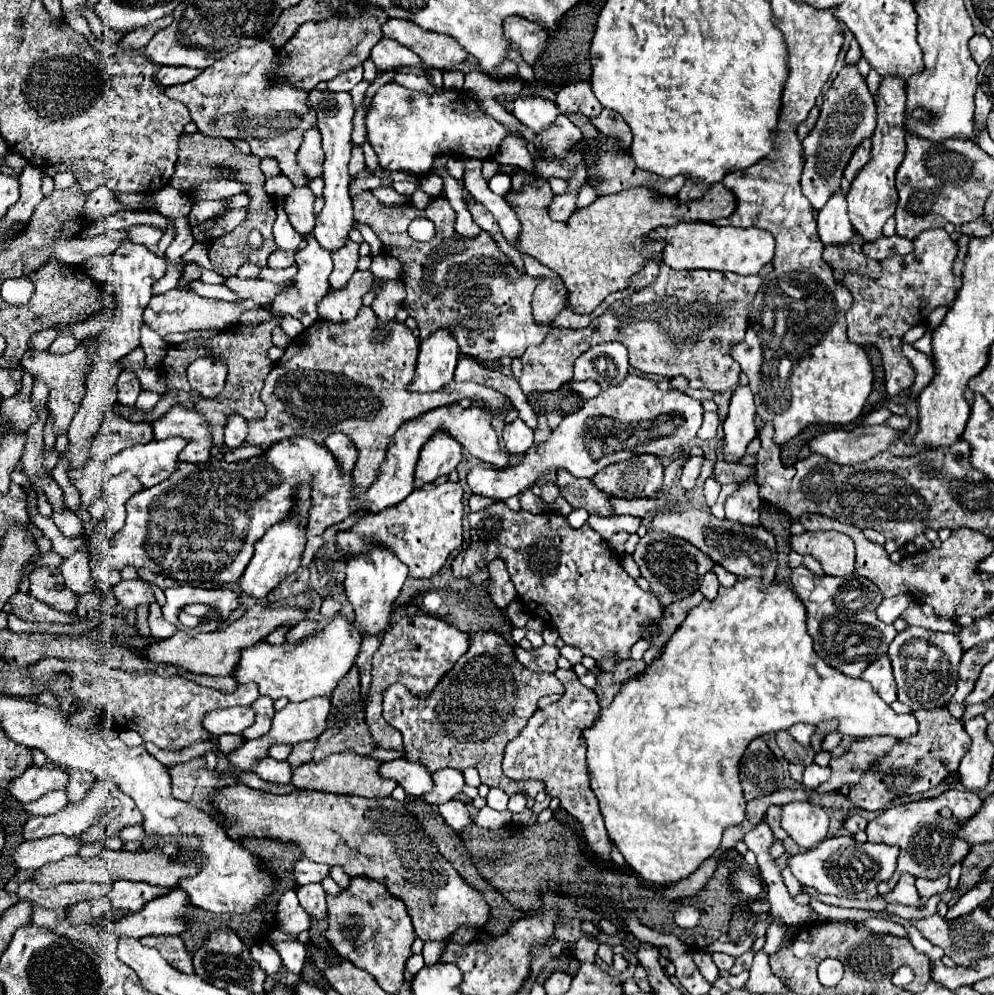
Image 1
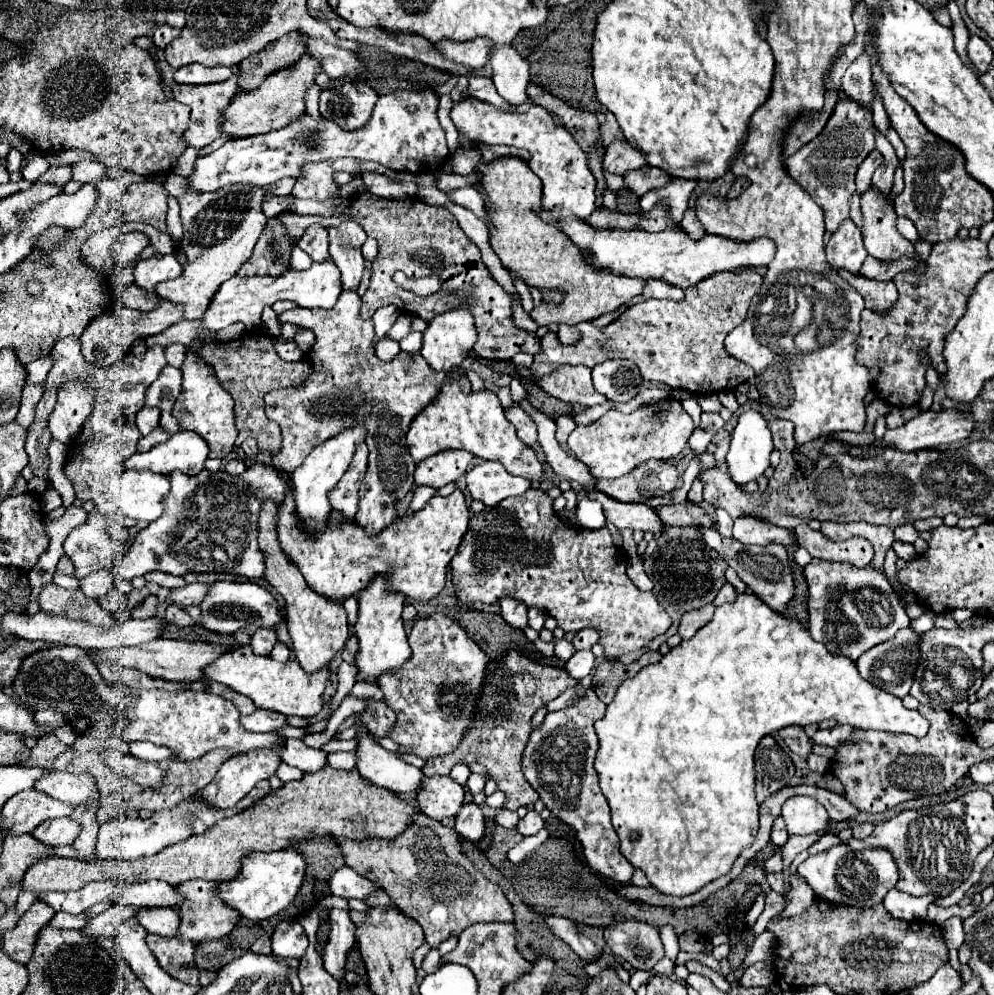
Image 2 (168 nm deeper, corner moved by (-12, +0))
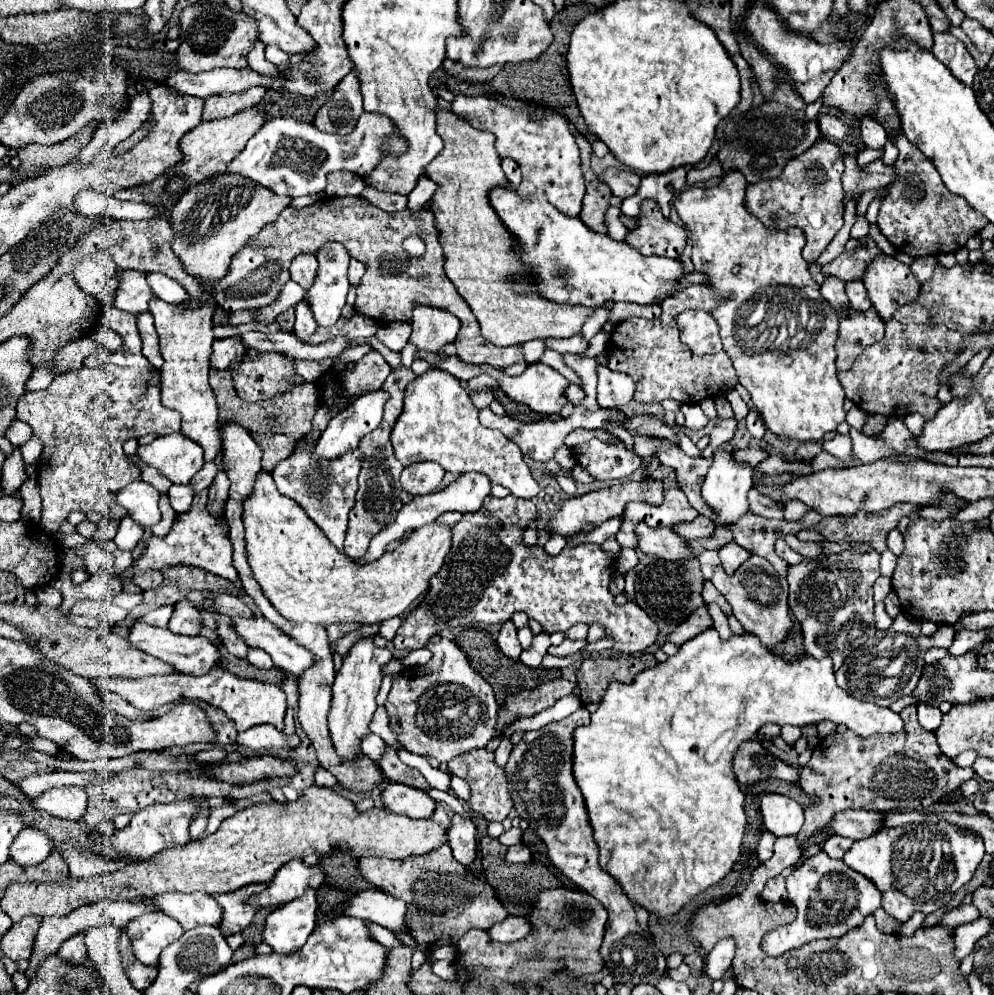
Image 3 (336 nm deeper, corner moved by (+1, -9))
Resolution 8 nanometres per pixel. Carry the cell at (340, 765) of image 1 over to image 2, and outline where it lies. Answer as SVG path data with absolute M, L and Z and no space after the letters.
M325 765L315 773L307 773L301 781L289 781L281 789L271 791L269 795L253 803L253 807L233 815L231 819L215 823L215 827L209 827L203 835L191 835L181 843L169 845L165 851L159 851L157 855L137 861L97 859L95 863L65 857L49 857L27 869L21 889L31 891L35 899L39 899L41 893L75 891L85 887L85 883L89 881L107 881L107 879L125 883L161 879L173 885L191 879L229 881L237 877L241 869L241 859L253 851L279 851L299 841L309 841L327 835L359 841L397 839L407 831L417 813L419 813L417 807L397 799L391 791L371 787L371 783L365 783L365 779L357 775L357 769L337 771Z

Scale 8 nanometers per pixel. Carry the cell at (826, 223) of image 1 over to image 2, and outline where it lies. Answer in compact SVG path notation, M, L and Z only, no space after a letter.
M847 219L841 225L841 231L837 231L837 235L831 235L827 247L827 261L835 271L849 271L849 273L859 273L861 263L867 257L867 251L863 247L863 237L861 231L857 231L857 225Z

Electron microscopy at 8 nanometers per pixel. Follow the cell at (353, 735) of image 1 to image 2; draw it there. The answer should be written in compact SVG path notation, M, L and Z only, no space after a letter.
M353 632L351 633L351 637L349 637L349 641L345 643L345 649L343 649L343 661L347 661L347 663L353 663L353 661L355 661L355 656L357 655L358 651L358 639Z

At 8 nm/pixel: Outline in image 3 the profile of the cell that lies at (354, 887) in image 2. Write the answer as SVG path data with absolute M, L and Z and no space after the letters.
M362 890L344 900L344 914L356 918L368 918L392 932L404 930L404 900L392 898L380 890Z

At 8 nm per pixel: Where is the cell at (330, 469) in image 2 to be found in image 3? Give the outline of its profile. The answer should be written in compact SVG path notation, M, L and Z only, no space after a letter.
M368 392L368 394L362 394L360 398L356 398L348 408L344 408L342 412L338 412L330 422L328 422L328 428L324 430L324 434L320 436L318 444L314 446L314 452L312 452L312 460L334 460L336 456L340 456L342 452L350 452L352 448L358 448L358 442L364 434L372 432L374 428L380 426L382 422L382 416L384 416L384 404L388 400L388 394L386 392Z

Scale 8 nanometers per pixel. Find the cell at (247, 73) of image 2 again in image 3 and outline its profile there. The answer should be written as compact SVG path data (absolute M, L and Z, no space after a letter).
M248 88L244 92L226 92L226 94L216 94L206 98L204 102L204 112L202 120L216 120L216 118L226 118L232 116L244 108L260 104L268 88Z

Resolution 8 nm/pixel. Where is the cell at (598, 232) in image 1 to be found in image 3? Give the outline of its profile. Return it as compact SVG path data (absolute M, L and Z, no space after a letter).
M438 108L436 118L444 150L424 172L438 184L428 206L436 216L440 242L444 244L446 276L472 308L482 326L482 336L496 346L510 346L526 340L544 340L550 336L570 338L580 334L582 324L596 312L596 308L584 308L582 304L556 304L554 300L542 298L538 292L514 292L514 286L518 286L520 280L532 284L532 278L528 274L530 266L522 262L524 252L520 242L504 228L504 222L500 222L488 200L492 188L512 188L502 170L502 158L494 148L494 136L472 128L450 110Z

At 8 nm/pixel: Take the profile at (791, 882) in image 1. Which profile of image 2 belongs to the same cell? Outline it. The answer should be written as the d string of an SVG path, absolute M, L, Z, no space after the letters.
M891 889L885 895L885 909L897 917L897 919L905 919L905 921L913 921L913 919L925 919L927 915L927 907L933 903L933 899L937 899L939 895L925 895L925 897L913 897L913 895L905 895L897 889Z

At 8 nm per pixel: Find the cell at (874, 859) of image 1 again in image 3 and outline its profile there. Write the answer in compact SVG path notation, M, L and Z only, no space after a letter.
M826 852L810 856L802 866L786 876L788 898L798 908L798 918L790 926L782 926L764 936L762 948L768 956L780 956L816 938L838 938L860 926L868 914L880 908L882 892L866 876L848 868L842 860L830 858Z

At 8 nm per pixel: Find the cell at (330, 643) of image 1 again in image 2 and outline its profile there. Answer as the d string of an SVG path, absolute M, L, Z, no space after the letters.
M249 645L227 651L203 669L203 679L219 681L231 687L233 691L249 697L259 709L269 709L283 715L297 715L305 719L321 711L321 695L331 683L331 675L333 671L329 667L325 667L325 671L317 671L317 675L305 675L305 671L301 671L301 665L295 659L277 663L267 655L253 655L253 651L249 651Z

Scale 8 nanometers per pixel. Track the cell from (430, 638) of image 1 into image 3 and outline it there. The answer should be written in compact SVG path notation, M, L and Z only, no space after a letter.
M432 636L426 644L432 658L424 666L406 668L392 682L386 712L398 744L414 754L448 762L472 748L482 748L494 736L498 702L492 686L472 670L466 654L448 638Z

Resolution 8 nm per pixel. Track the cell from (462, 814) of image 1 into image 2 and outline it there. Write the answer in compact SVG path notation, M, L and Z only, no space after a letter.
M475 803L463 805L455 817L455 829L463 839L471 843L481 841L485 833L485 819L483 819L481 807Z

